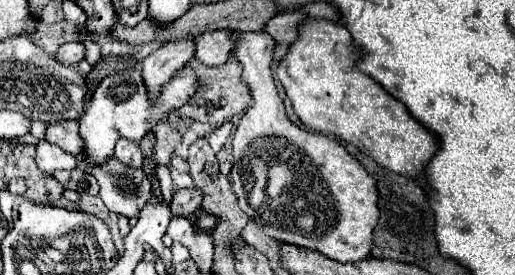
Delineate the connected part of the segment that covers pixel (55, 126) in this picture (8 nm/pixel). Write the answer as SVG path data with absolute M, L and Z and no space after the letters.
M76 121L46 123L46 141L52 145L58 145L60 149L64 149L72 155L76 155L76 159L82 157L80 147L84 147L84 143L80 143Z

